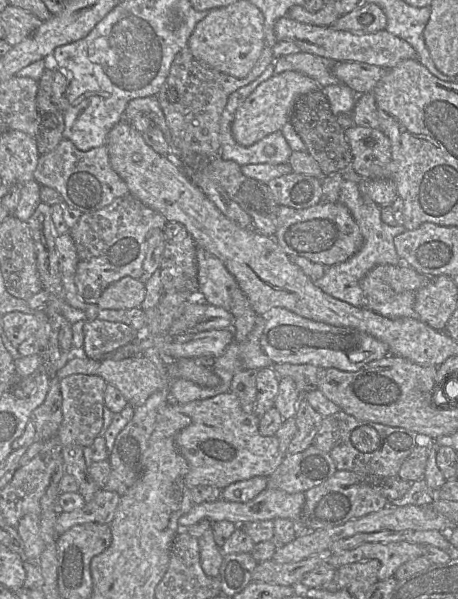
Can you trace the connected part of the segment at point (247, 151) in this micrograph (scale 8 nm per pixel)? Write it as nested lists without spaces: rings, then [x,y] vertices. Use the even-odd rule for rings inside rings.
[[[272,62],[266,70],[253,82],[250,84],[239,88],[237,91],[233,92],[227,101],[227,104],[223,110],[221,116],[221,127],[220,127],[220,156],[224,160],[231,160],[236,162],[241,166],[242,173],[250,178],[256,179],[263,183],[268,183],[272,179],[289,174],[293,172],[291,165],[289,164],[290,156],[293,152],[287,140],[285,139],[282,131],[276,131],[272,134],[267,135],[257,143],[244,147],[238,144],[232,135],[232,123],[235,118],[237,109],[241,104],[247,99],[247,97],[264,81],[269,79],[274,75],[275,63]],[[267,145],[272,145],[275,147],[276,152],[274,155],[266,155],[265,147]]]

